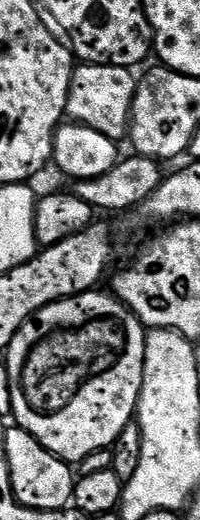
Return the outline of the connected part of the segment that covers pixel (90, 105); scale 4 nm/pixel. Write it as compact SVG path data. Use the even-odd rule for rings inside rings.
M93 63L78 65L74 69L72 86L69 89L66 110L68 117L82 126L95 128L113 141L122 141L128 135L137 90L138 81L132 74L134 73L128 67L123 66Z

